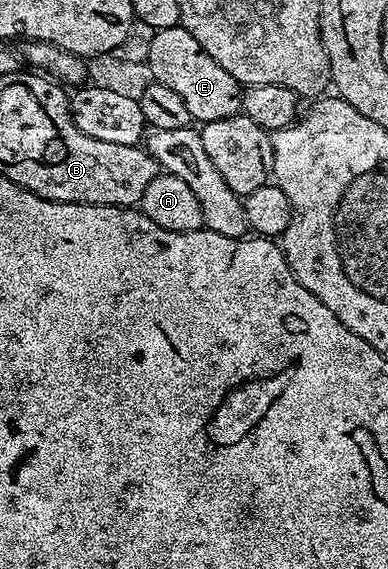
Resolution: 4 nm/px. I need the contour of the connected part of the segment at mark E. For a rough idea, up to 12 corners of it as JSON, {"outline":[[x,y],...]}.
{"outline":[[181,25],[158,29],[151,80],[193,122],[235,117],[241,86]]}

